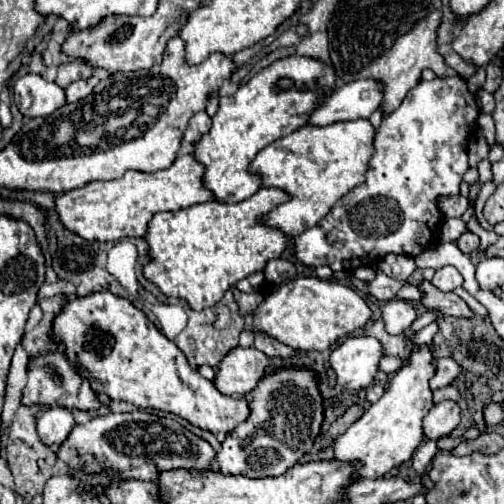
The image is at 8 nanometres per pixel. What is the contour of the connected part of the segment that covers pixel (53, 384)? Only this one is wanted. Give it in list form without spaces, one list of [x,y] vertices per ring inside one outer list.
[[[48,352],[40,356],[32,356],[28,360],[28,382],[20,396],[22,406],[64,406],[68,410],[82,410],[82,412],[96,412],[104,404],[98,400],[98,394],[92,390],[90,380],[80,376],[80,372],[68,362],[66,352]]]

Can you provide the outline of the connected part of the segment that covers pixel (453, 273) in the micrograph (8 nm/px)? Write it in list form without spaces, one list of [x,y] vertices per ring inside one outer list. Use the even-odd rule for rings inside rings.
[[[444,266],[444,268],[436,270],[430,284],[436,286],[438,290],[442,290],[442,292],[452,292],[454,288],[462,286],[462,276],[454,266]]]

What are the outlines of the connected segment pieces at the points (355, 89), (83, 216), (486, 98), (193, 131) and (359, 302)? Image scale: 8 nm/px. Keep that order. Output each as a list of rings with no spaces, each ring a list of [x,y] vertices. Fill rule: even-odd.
[[[354,80],[334,90],[326,102],[314,110],[310,116],[310,124],[326,126],[342,120],[368,118],[384,98],[384,82],[380,80]]]
[[[194,154],[178,156],[176,162],[158,172],[128,170],[122,178],[110,182],[90,182],[56,198],[56,210],[62,224],[86,240],[116,242],[126,236],[146,236],[154,214],[188,208],[200,202],[214,200],[214,194],[204,186],[204,164]]]
[[[480,90],[476,94],[476,102],[478,102],[482,112],[492,112],[494,110],[494,96],[490,92],[486,92],[486,90]]]
[[[198,112],[198,114],[194,114],[194,118],[188,124],[186,134],[184,134],[184,140],[192,144],[200,136],[204,136],[208,130],[210,130],[210,118],[208,118],[208,114],[206,112]]]
[[[294,278],[288,284],[282,284],[278,290],[274,290],[256,310],[254,314],[254,326],[252,332],[266,332],[280,340],[282,344],[294,348],[294,350],[326,350],[332,344],[338,342],[338,338],[344,338],[352,334],[354,330],[360,330],[366,326],[366,322],[372,318],[372,310],[366,304],[366,300],[352,290],[346,284],[340,282],[330,282],[330,280],[320,280],[320,278]]]

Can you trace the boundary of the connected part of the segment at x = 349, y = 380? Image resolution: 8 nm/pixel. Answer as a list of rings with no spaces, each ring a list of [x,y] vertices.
[[[350,336],[332,350],[330,366],[338,376],[338,384],[344,390],[354,392],[372,384],[382,356],[384,352],[378,338]]]

